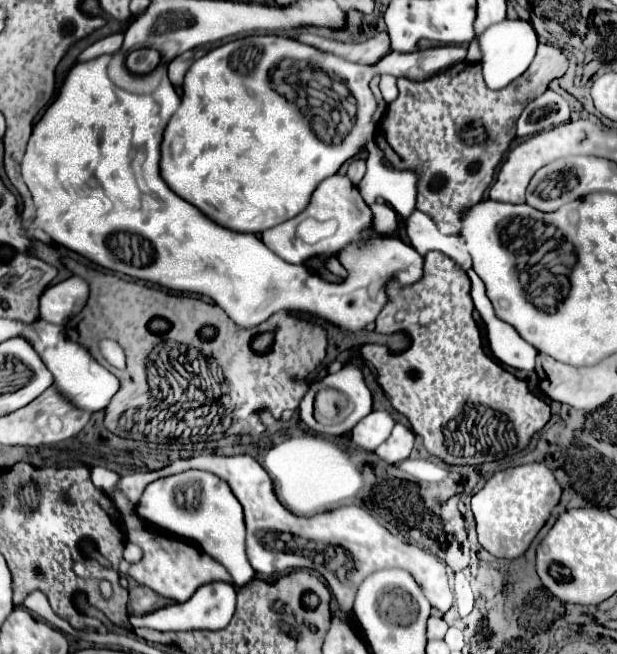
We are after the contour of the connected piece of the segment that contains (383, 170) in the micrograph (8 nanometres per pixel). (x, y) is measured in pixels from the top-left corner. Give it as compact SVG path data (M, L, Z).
M375 142L367 146L367 174L357 184L361 196L367 204L373 204L375 198L383 198L399 216L411 214L415 208L415 190L417 176L411 170L395 170L389 162L385 162L383 152Z

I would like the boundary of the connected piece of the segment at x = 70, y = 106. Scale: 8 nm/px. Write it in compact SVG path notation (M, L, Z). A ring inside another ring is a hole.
M99 56L91 62L79 62L75 64L57 98L53 100L53 104L45 110L45 114L41 116L41 120L35 124L33 128L33 134L29 138L26 152L21 162L21 176L23 176L23 182L27 184L31 196L33 196L33 202L35 202L35 208L37 208L37 224L59 244L67 246L69 250L77 252L77 254L83 254L85 258L97 262L99 266L103 268L109 268L113 272L121 272L121 274L127 274L131 278L139 278L139 280L147 280L147 282L153 282L153 284L159 284L159 286L165 286L169 290L179 290L179 292L195 292L195 294L203 294L203 296L209 296L217 306L221 306L227 316L237 324L237 326L243 326L243 328L253 328L261 322L265 322L271 314L279 312L279 310L301 310L301 312L309 312L309 314L317 314L345 330L351 330L351 332L357 332L357 330L363 330L367 322L373 322L377 318L377 314L381 312L381 308L385 306L387 302L387 294L385 294L385 282L395 278L399 280L403 286L407 284L413 284L417 282L421 276L423 276L423 256L417 254L409 244L405 244L403 240L399 238L385 238L373 230L369 230L367 234L361 234L359 238L355 238L355 242L349 242L338 254L337 259L345 266L349 276L347 280L343 282L325 282L325 280L319 280L317 274L311 274L305 266L295 266L295 264L287 264L283 262L279 256L275 256L257 236L253 234L241 234L241 232L233 232L233 230L227 230L215 222L211 222L205 214L201 214L195 206L191 206L189 202L185 202L183 198L179 198L161 178L159 174L159 158L161 158L161 138L163 138L163 130L167 126L167 120L169 116L177 110L179 106L179 96L175 92L175 88L171 86L171 82L167 78L161 80L159 88L153 90L151 94L133 94L133 92L127 92L127 90L121 90L117 88L109 76L107 76L107 64L109 64L111 56Z

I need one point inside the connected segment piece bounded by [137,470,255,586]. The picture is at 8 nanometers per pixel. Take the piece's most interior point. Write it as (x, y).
(197, 505)

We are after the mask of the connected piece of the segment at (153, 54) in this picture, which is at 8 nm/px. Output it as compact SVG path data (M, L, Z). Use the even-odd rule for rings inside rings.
M135 50L127 56L127 68L133 74L149 74L159 64L157 50Z

